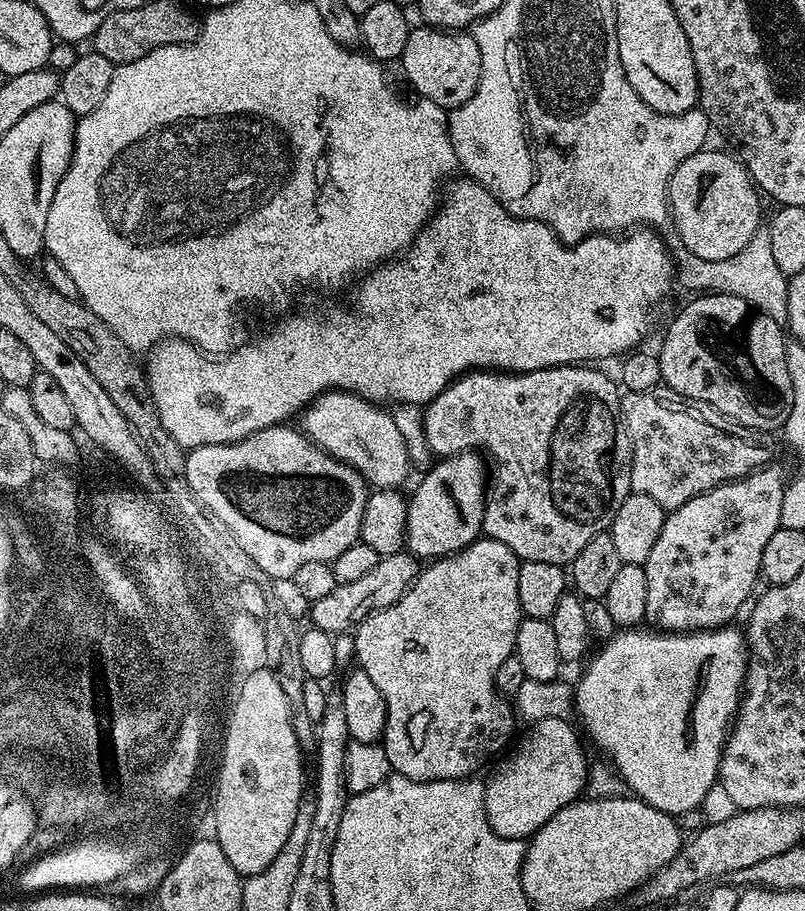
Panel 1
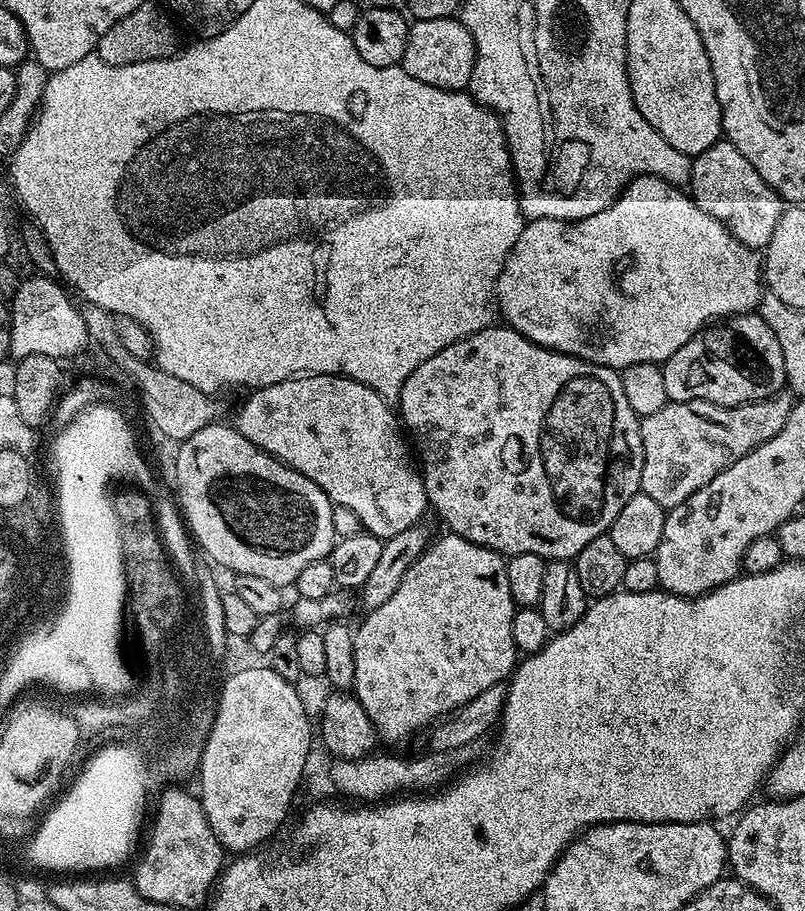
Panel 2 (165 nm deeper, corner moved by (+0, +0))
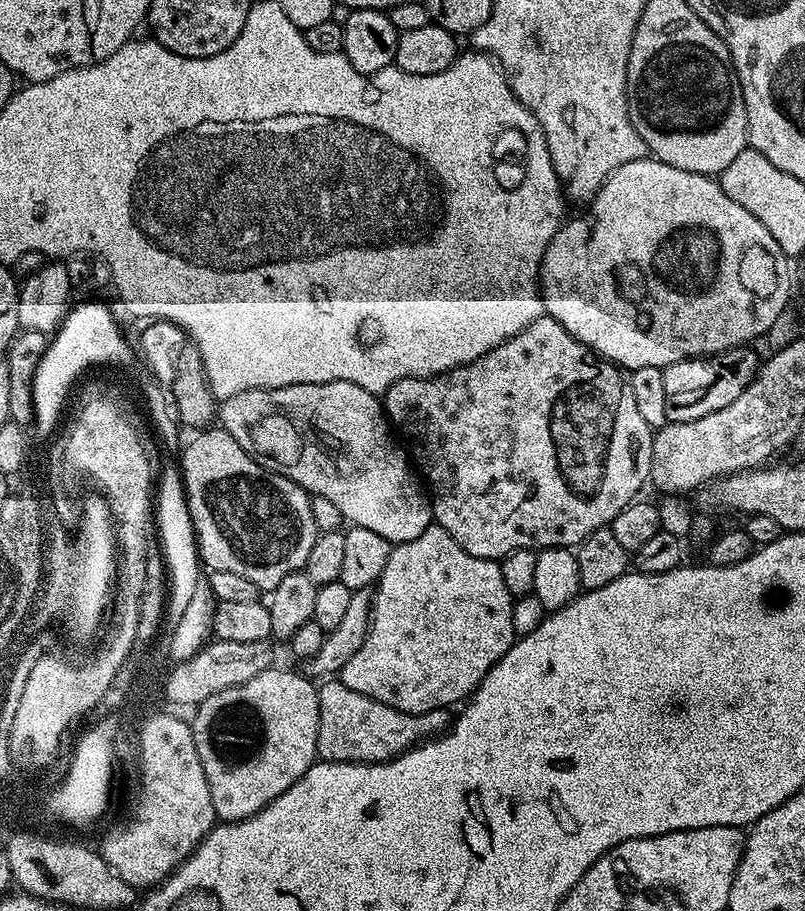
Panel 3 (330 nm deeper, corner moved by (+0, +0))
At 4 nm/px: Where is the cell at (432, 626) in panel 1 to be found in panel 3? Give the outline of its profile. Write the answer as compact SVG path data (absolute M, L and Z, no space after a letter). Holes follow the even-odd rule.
M429 526L426 530L422 530L422 534L418 534L418 538L410 538L410 542L402 542L393 547L390 562L386 562L386 570L382 570L379 580L374 585L371 624L365 641L362 642L358 652L346 662L344 668L338 673L338 678L346 686L350 686L350 690L358 690L358 694L366 694L366 698L374 698L386 706L394 706L403 712L429 712L435 708L448 708L456 703L459 705L471 697L482 682L482 678L486 678L486 674L516 643L518 637L512 617L513 603L514 598L510 590L506 590L506 582L502 582L502 570L497 561L478 558L462 550L462 546L458 546L458 542L454 542L454 538L450 538L450 534L446 534L444 528Z

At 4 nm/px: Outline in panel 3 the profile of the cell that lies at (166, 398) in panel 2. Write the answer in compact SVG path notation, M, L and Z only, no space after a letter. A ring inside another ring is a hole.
M335 380L325 384L295 384L285 388L259 388L258 390L248 390L231 395L230 398L221 401L218 406L218 420L224 431L234 438L238 446L253 456L263 468L286 477L287 480L294 482L312 496L321 496L327 498L329 502L334 502L334 506L338 506L338 510L349 525L366 526L366 530L374 530L374 534L382 534L382 538L397 545L402 542L410 542L410 538L418 538L418 534L422 534L422 530L426 530L433 523L434 517L429 493L422 487L405 449L398 443L397 437L394 435L393 425L384 411L381 397L375 392L362 390L362 386L345 380Z

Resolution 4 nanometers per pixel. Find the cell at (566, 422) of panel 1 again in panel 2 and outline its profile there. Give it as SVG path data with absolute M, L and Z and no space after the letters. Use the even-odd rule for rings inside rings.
M489 326L478 330L438 350L434 358L426 358L426 362L422 362L422 366L418 366L418 370L414 370L402 386L398 416L414 445L431 511L433 513L436 511L448 523L449 533L466 538L483 548L494 550L505 558L518 554L538 554L545 562L554 560L572 562L582 550L582 546L586 546L586 542L594 542L594 538L605 535L611 529L614 518L618 518L618 510L622 510L622 506L626 506L626 502L630 502L630 498L634 498L634 494L640 491L641 417L636 416L634 410L630 410L630 402L626 402L626 394L622 390L617 369L592 364L576 356L563 356L560 352L551 352L549 348L530 342L513 328L496 327Z

